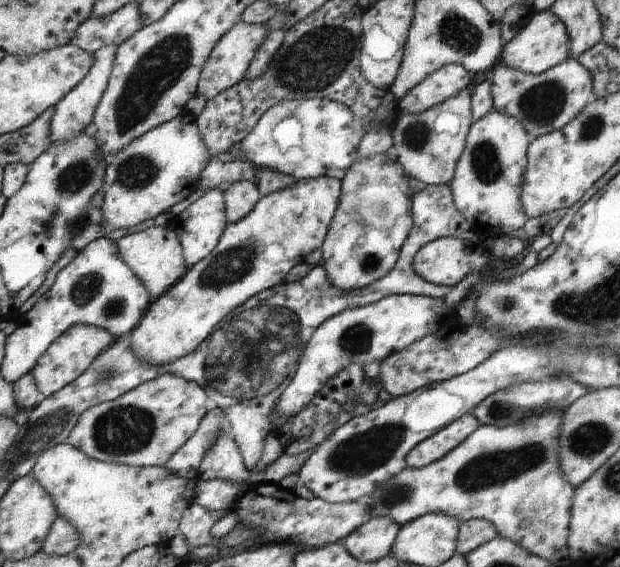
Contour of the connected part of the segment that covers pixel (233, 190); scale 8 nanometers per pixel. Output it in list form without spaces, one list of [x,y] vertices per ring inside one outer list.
[[[241,181],[230,185],[224,192],[225,214],[228,223],[247,218],[263,198],[255,182]]]

